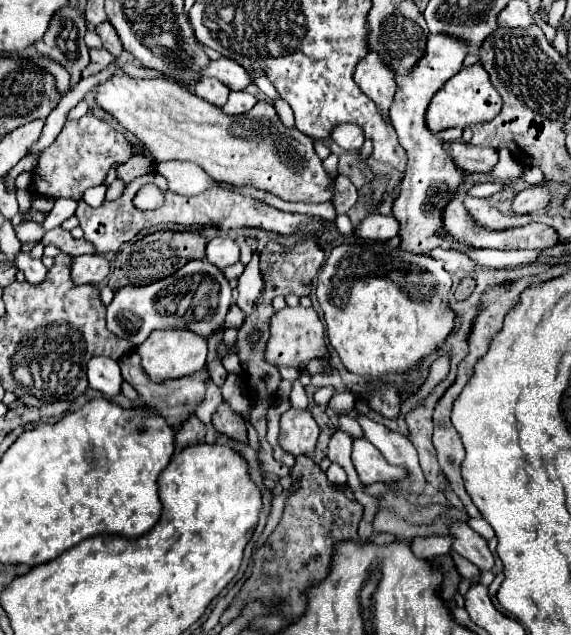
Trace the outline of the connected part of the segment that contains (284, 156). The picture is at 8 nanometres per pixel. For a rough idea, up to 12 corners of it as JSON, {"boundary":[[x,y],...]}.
{"boundary":[[121,73],[95,103],[155,161],[285,201],[331,201],[313,139],[269,101],[225,115]]}

